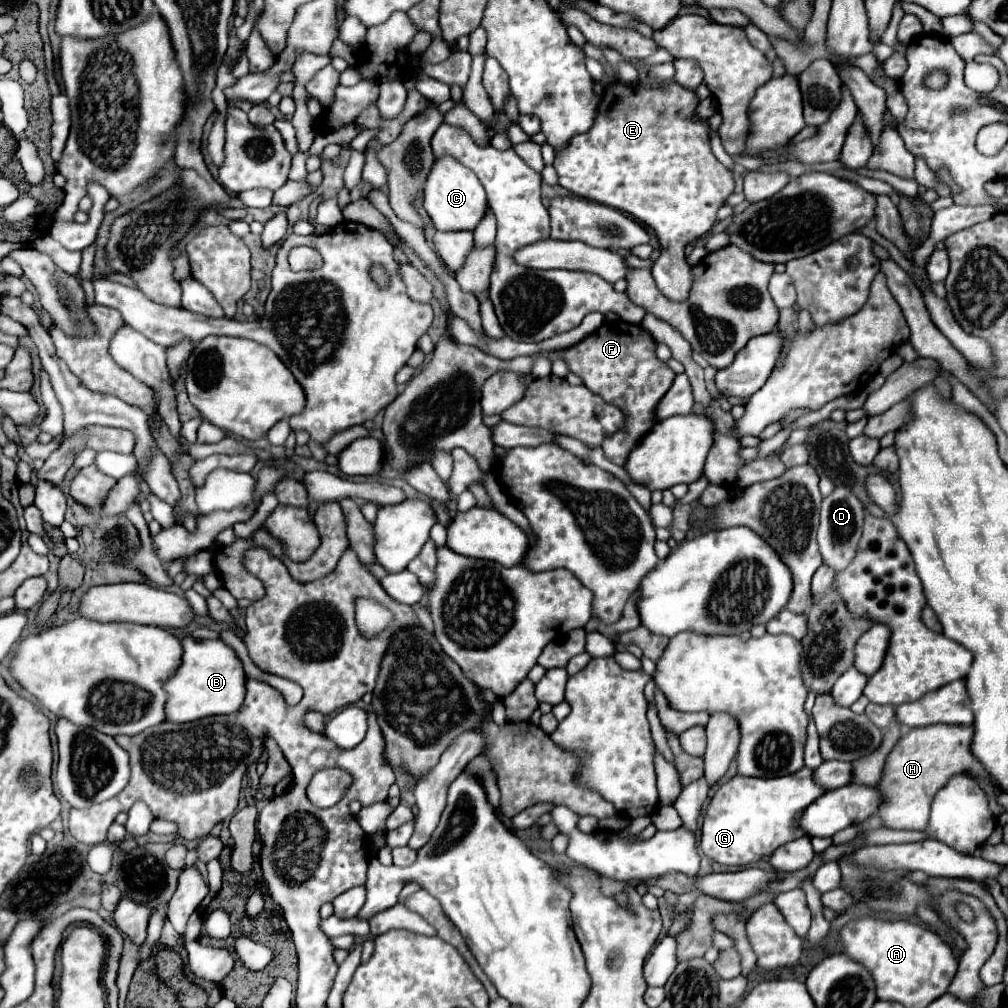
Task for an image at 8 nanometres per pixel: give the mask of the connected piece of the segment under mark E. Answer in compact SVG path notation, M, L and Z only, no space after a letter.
M647 77L645 83L639 85L611 83L605 87L593 127L583 135L575 135L569 141L569 147L555 159L561 187L587 201L597 201L617 211L625 211L655 233L655 237L659 239L661 255L653 263L653 279L659 291L663 291L663 295L673 301L687 299L693 283L691 267L685 261L683 253L685 245L699 239L713 227L719 207L735 187L733 175L715 159L711 151L709 125L707 119L701 119L695 113L697 105L697 93L673 79L657 83L655 79Z

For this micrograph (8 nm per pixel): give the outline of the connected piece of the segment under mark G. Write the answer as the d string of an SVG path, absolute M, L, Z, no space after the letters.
M803 767L801 771L793 775L783 775L783 777L773 777L773 779L759 779L759 777L743 777L735 775L727 783L723 783L717 793L713 795L705 817L701 825L701 849L703 853L721 863L721 865L747 865L747 863L757 863L761 857L769 857L777 847L801 837L803 833L795 827L795 815L803 811L809 803L813 803L819 795L825 791L813 781L813 771Z

